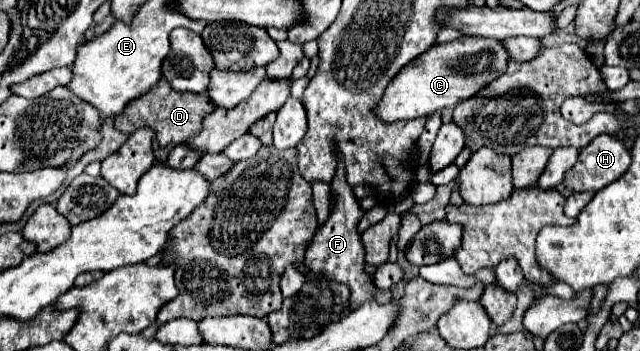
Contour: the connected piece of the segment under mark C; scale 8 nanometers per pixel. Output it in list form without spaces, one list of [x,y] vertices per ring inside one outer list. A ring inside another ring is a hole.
[[[461,36],[447,44],[435,44],[427,52],[419,54],[415,62],[403,66],[403,70],[383,92],[379,106],[375,106],[375,116],[383,122],[397,122],[429,116],[441,108],[455,106],[499,78],[499,74],[503,74],[507,68],[507,60],[509,56],[501,42],[491,38]]]

